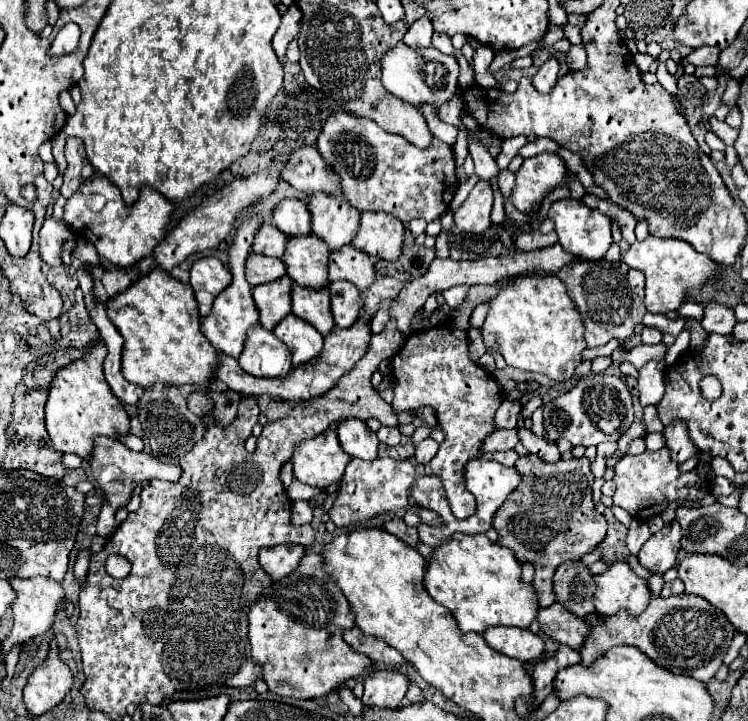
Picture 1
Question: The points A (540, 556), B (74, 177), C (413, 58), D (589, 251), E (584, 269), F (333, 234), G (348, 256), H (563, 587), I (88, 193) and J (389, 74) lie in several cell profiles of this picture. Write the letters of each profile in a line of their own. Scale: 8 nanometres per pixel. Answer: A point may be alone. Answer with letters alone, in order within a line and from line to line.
A
B
C J
D
E
F
G
H
I

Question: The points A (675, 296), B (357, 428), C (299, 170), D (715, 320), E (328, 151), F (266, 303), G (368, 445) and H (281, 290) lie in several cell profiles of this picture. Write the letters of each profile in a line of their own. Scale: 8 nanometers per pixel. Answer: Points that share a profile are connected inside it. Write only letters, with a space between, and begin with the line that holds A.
A
B G
C
D
E
F H

